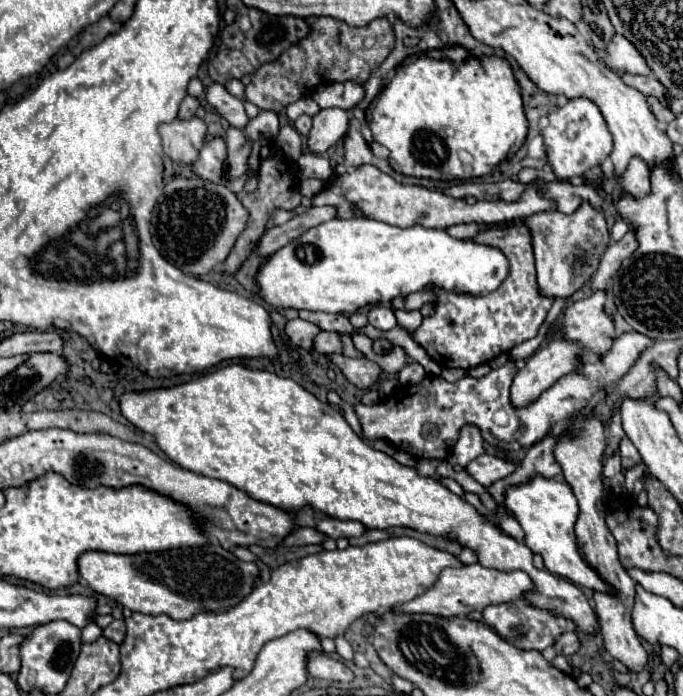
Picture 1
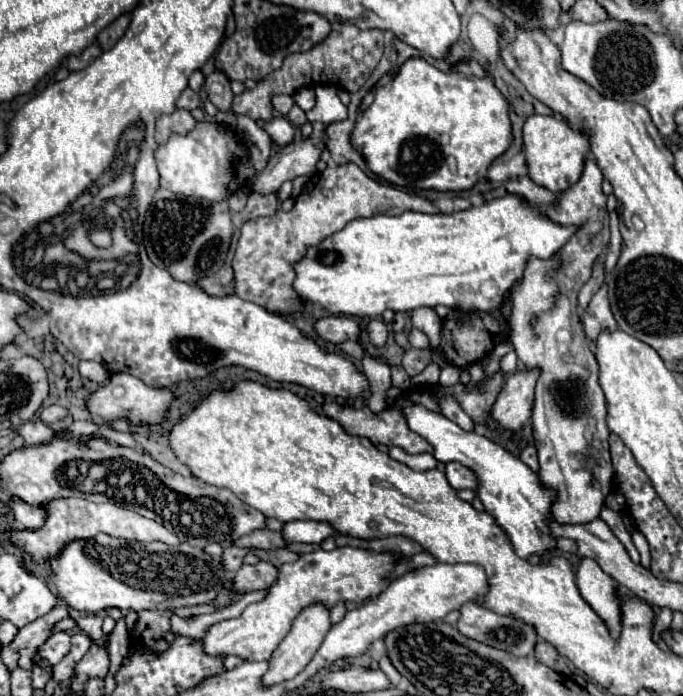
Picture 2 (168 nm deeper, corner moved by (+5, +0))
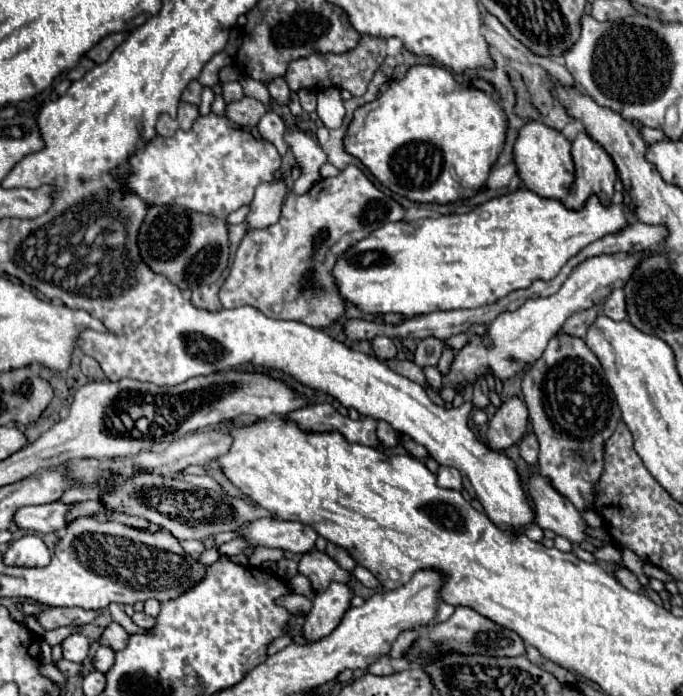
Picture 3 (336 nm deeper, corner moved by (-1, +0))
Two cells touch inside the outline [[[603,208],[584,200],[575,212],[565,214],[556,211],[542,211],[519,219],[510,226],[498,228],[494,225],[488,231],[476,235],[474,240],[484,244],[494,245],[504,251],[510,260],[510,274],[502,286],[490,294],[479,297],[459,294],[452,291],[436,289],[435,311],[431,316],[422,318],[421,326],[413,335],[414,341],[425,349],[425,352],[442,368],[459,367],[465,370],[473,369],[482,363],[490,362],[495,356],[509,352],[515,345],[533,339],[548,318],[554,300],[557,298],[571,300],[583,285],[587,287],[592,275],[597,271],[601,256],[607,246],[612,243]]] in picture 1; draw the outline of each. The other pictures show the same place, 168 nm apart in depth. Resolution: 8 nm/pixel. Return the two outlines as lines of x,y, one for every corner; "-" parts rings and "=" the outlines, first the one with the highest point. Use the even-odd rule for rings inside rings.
584,200
575,212
565,214
556,211
542,211
519,219
516,223
528,227
531,235
532,254
536,263
536,286
544,298
571,300
583,285
587,287
597,271
601,256
612,243
603,208
=
516,222
504,228
494,225
476,235
474,240
504,251
510,260
510,274
497,290
479,297
434,290
437,297
434,314
422,318
413,339
442,368
473,369
503,352
509,352
523,341
533,339
547,320
554,303
554,299
544,298
536,286
536,263
528,227

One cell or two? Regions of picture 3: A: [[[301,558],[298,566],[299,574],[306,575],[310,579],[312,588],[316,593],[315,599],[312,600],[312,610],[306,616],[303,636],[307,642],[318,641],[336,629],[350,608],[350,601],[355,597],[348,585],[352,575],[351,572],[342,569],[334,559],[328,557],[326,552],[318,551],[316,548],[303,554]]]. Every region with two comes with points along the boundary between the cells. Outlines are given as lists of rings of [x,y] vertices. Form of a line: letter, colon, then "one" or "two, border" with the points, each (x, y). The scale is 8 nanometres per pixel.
A: two, border (347, 584), (332, 581), (316, 594)

